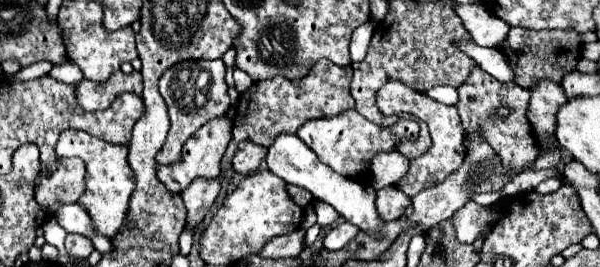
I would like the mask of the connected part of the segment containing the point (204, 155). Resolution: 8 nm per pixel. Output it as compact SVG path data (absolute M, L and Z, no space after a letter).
M221 115L217 119L211 119L185 143L185 147L183 147L185 159L175 165L157 165L157 177L167 185L167 189L171 193L181 193L197 177L217 177L221 157L231 141L231 129L233 129L233 119L229 115Z

